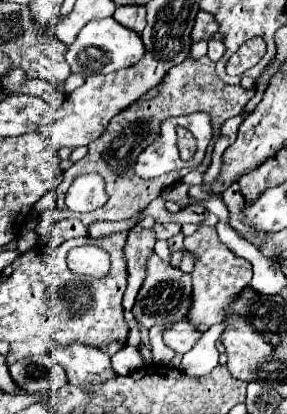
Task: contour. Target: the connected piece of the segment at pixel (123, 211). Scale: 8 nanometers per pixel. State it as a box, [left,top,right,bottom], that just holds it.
[36,56,256,236]

